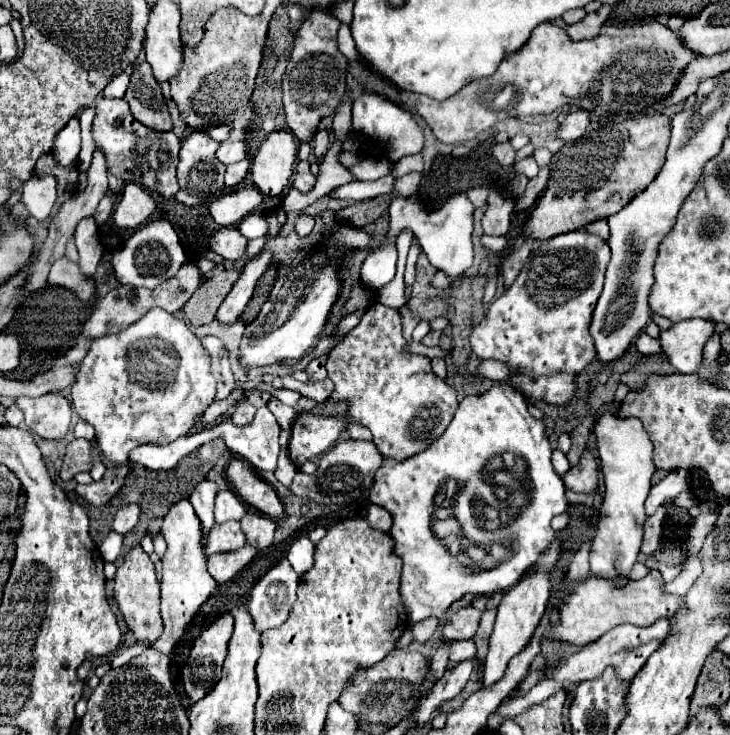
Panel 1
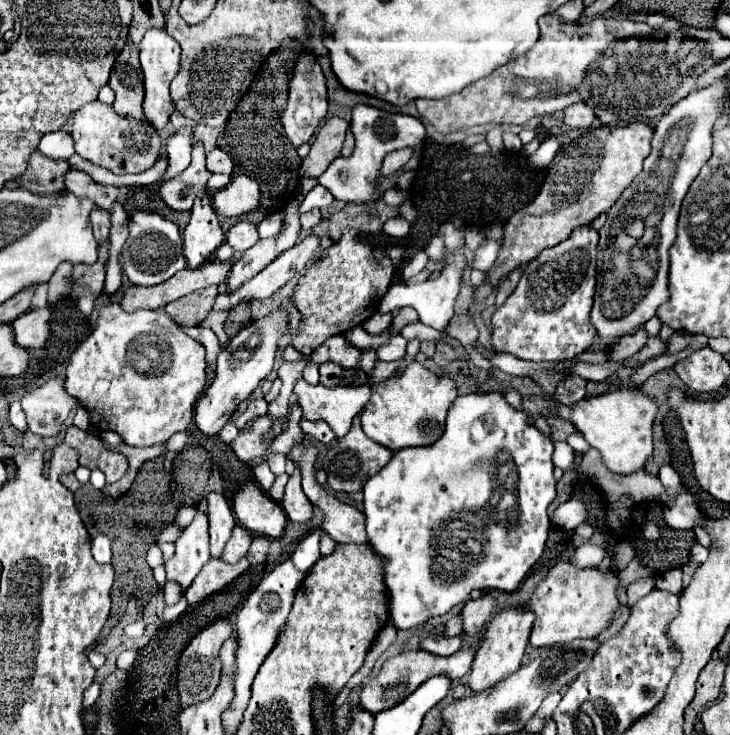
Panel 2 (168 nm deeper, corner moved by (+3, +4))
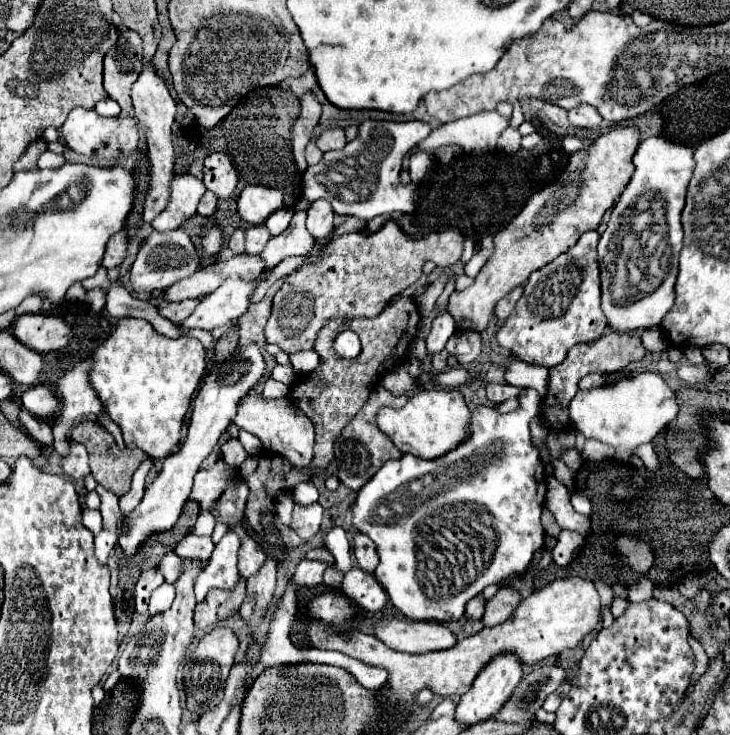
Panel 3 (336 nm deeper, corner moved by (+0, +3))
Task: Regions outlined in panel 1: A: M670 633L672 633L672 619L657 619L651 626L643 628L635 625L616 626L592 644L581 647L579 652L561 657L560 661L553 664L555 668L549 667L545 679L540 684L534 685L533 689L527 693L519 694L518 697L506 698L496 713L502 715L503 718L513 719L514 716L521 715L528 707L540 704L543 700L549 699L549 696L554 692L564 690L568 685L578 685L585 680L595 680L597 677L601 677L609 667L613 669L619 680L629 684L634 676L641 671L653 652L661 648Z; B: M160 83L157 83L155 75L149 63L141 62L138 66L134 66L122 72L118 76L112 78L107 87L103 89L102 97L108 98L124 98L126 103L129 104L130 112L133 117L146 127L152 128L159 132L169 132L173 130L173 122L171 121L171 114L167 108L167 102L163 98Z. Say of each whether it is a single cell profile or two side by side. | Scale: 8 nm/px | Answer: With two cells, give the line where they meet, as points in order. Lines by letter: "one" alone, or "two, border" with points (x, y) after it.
A: one
B: two, border (127, 72), (129, 83), (123, 93), (124, 97)

